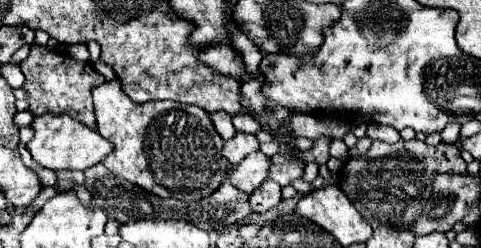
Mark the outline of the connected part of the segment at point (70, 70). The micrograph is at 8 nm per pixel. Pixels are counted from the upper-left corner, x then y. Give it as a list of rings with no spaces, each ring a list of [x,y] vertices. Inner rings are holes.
[[[33,44],[31,56],[21,62],[21,70],[25,74],[25,90],[29,92],[29,110],[35,116],[41,114],[67,114],[89,128],[95,128],[95,108],[91,102],[91,90],[105,82],[105,78],[91,70],[89,62],[77,62],[71,56],[57,54],[47,46]]]

